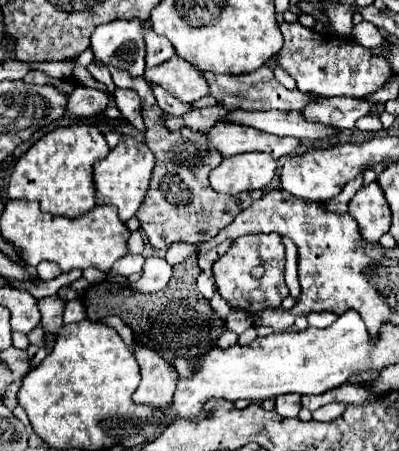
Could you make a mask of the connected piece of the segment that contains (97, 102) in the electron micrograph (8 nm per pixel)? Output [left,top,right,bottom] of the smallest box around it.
[67,85,111,117]

